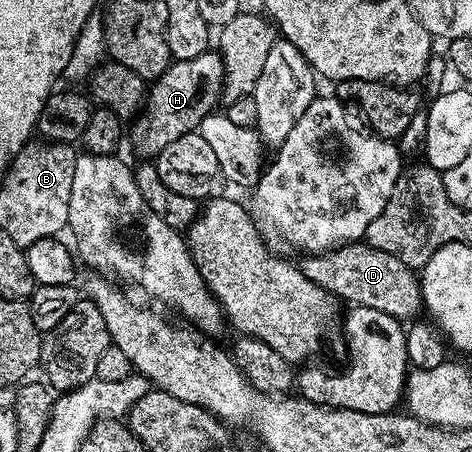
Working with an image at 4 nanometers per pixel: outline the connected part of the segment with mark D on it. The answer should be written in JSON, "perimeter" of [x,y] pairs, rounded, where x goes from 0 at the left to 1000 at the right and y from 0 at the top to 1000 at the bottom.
{"perimeter":[[[765,533],[695,553],[680,566],[655,569],[638,582],[640,604],[678,635],[686,635],[727,670],[750,677],[797,681],[822,690],[822,699],[845,708],[877,704],[896,684],[890,615],[871,591],[856,586],[839,566],[799,553]]]}

